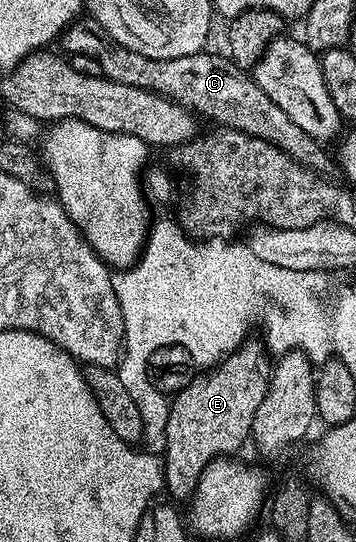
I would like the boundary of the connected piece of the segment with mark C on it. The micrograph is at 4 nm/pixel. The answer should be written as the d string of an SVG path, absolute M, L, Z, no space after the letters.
M89 18L74 21L62 33L58 44L59 47L62 46L61 51L65 55L94 58L100 65L101 75L110 81L158 93L204 118L206 116L216 122L215 125L236 129L237 132L268 141L298 164L311 168L315 174L330 174L330 171L335 171L336 164L331 153L329 156L319 141L304 134L304 130L300 130L300 126L296 126L296 122L292 122L292 118L276 102L272 102L247 73L225 55L222 57L208 54L209 51L203 50L181 58L148 58L147 55L121 46L99 23Z

